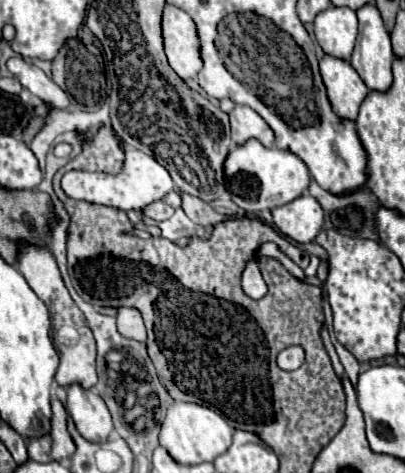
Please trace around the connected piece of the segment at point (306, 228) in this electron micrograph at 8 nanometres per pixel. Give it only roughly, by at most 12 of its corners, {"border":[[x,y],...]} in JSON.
{"border":[[301,195],[271,211],[277,229],[311,243],[323,227],[323,209]]}

